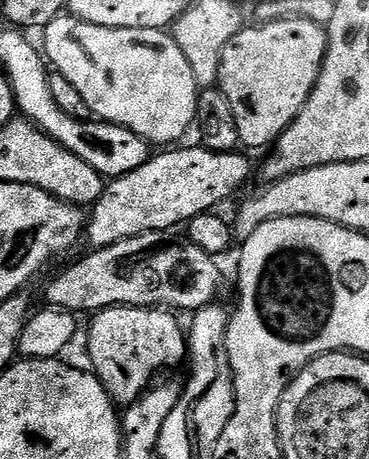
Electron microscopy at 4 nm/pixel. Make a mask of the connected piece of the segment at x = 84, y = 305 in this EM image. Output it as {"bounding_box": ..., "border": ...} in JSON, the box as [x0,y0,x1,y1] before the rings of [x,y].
{"bounding_box":[48,232,224,314],"border":[[[162,232],[126,238],[109,248],[89,251],[89,256],[60,273],[48,284],[51,307],[65,312],[95,314],[107,308],[181,308],[191,314],[217,303],[224,276],[215,259],[187,238],[171,240]]]}

